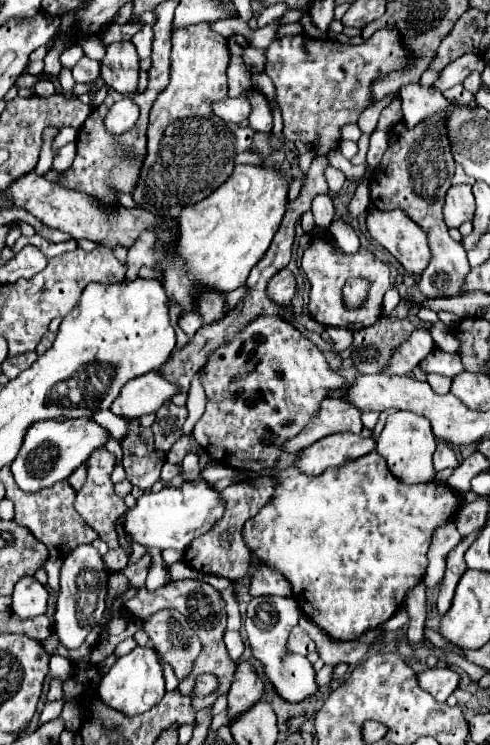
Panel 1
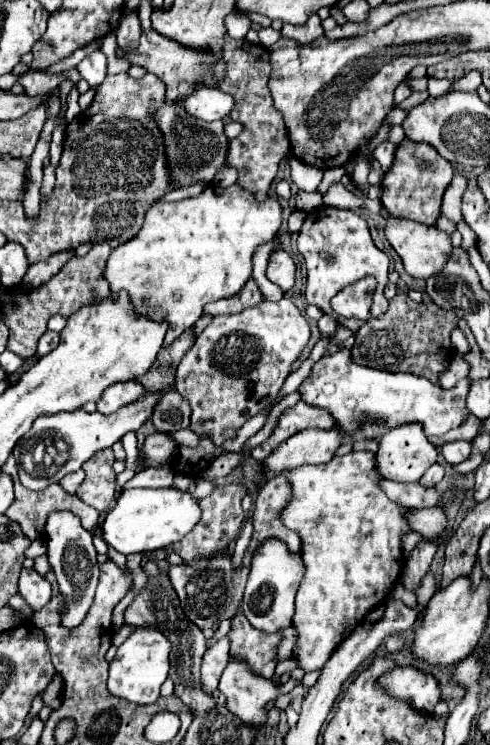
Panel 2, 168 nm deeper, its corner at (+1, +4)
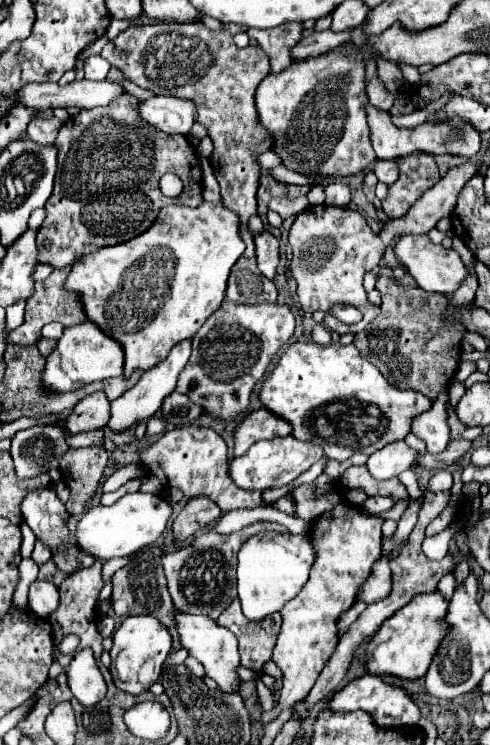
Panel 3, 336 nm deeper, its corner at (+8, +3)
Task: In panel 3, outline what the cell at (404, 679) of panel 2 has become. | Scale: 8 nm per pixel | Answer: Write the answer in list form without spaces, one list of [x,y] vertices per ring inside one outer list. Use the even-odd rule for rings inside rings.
[[[364,675],[360,679],[354,679],[352,683],[348,683],[342,691],[338,691],[334,695],[334,699],[328,703],[328,707],[332,711],[364,709],[374,717],[374,721],[380,727],[410,727],[410,725],[418,725],[418,721],[422,717],[420,707],[414,703],[412,695],[398,685],[384,683],[384,679],[380,675]]]

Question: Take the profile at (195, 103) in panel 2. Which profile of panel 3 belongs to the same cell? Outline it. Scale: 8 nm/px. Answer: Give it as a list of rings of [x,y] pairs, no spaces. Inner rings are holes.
[[[150,97],[140,103],[140,117],[164,133],[186,135],[194,125],[196,107],[190,99],[178,97]]]

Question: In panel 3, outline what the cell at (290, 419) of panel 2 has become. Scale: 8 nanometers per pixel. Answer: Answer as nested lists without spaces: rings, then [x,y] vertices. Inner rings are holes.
[[[258,409],[238,425],[234,433],[234,455],[244,455],[256,441],[284,435],[290,435],[290,423],[286,423],[286,419],[278,419],[278,415],[270,415],[270,411]]]

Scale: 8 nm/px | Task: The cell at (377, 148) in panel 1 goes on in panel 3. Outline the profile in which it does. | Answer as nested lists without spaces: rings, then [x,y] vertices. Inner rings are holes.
[[[376,159],[372,171],[376,173],[378,181],[382,181],[386,185],[390,185],[390,183],[394,183],[398,179],[398,165],[396,165],[396,161],[380,161],[380,159]]]

